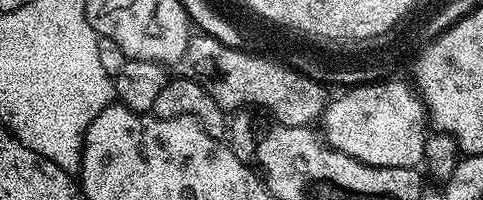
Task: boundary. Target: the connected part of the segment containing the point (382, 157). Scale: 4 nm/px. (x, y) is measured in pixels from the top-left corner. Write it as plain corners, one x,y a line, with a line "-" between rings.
389,78
385,80
389,88
381,92
375,82
353,86
342,100
330,99
325,108
324,139
330,148
353,156
364,164
372,164
374,168
417,168
420,156
424,160
424,148
427,132
421,128
421,114
425,108
417,108
413,104
413,96
401,88
404,79

